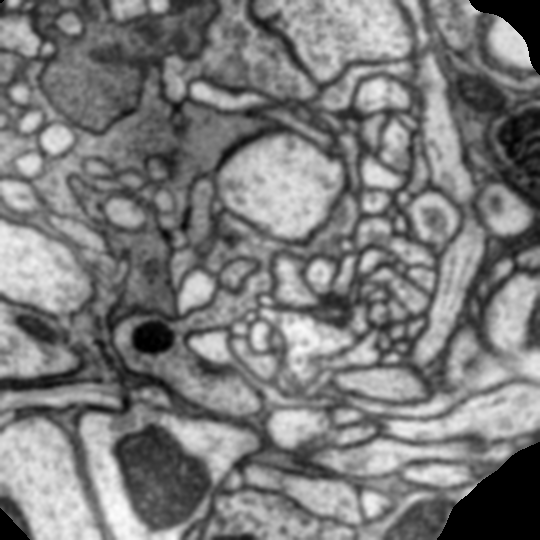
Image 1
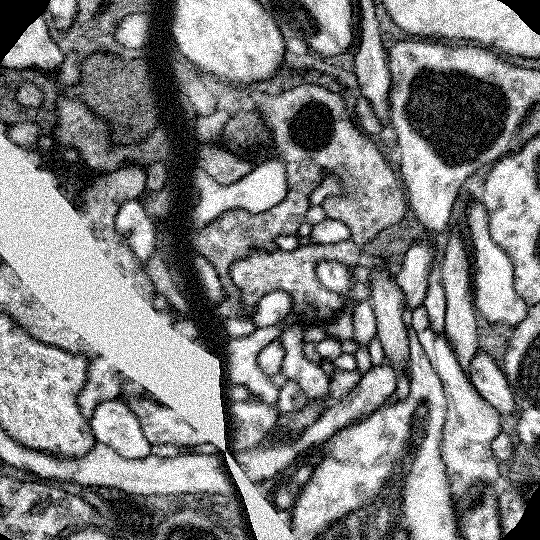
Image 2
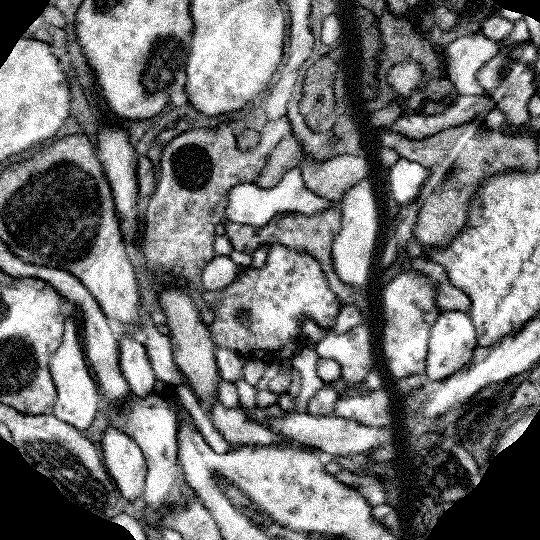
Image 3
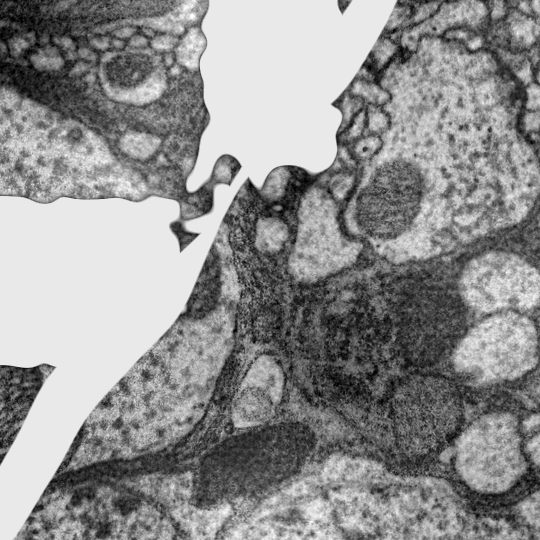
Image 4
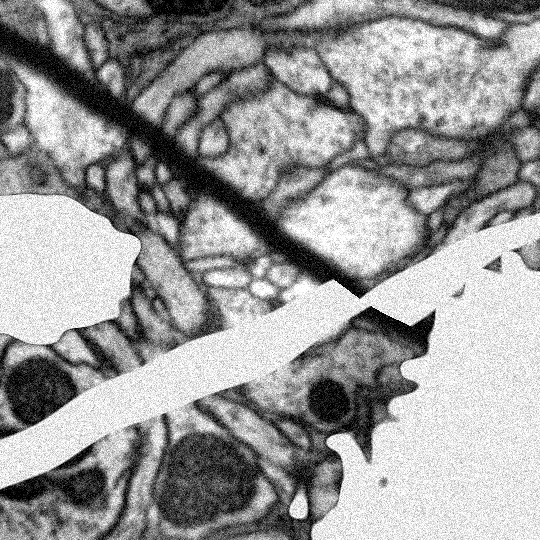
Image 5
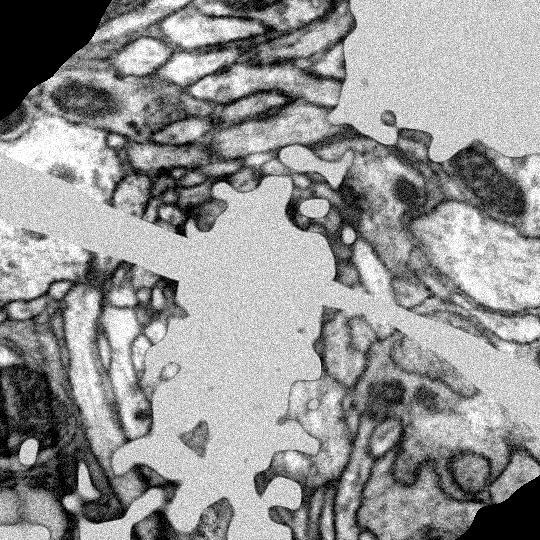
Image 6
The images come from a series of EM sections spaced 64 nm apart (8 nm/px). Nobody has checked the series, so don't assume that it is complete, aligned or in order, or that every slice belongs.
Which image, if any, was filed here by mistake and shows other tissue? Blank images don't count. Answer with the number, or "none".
4

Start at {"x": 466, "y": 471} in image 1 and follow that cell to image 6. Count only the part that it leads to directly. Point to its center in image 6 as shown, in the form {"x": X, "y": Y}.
{"x": 140, "y": 57}

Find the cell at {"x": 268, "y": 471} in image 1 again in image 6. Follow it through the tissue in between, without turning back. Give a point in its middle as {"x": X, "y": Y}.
{"x": 188, "y": 29}

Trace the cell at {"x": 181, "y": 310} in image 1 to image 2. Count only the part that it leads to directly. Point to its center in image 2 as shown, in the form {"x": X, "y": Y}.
{"x": 263, "y": 189}

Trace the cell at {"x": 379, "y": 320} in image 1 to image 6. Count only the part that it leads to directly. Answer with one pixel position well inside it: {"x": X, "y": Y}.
{"x": 174, "y": 214}

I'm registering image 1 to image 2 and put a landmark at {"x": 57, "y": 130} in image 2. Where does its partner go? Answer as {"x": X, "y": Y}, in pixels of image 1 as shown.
{"x": 112, "y": 35}

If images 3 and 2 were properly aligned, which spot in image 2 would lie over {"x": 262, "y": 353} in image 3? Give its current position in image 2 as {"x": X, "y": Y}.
{"x": 331, "y": 315}

